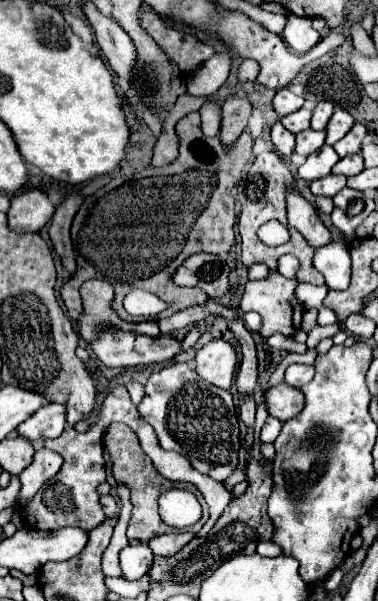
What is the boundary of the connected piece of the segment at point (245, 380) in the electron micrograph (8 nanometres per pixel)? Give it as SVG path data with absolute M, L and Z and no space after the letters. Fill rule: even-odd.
M235 319L229 327L241 345L243 361L241 361L239 375L237 375L237 389L239 389L239 397L245 399L245 397L253 395L253 391L257 387L257 351L255 351L253 335L247 331L247 327L243 325L241 319Z

